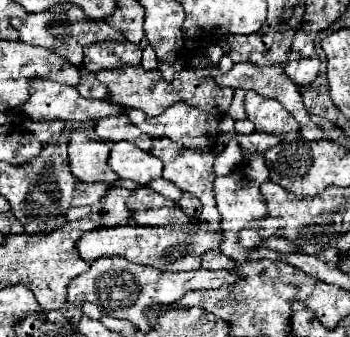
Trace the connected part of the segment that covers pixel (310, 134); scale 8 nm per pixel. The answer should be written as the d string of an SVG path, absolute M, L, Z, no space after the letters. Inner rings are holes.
M241 62L241 64L235 64L227 74L223 74L219 68L215 68L213 80L215 80L219 86L253 90L253 92L257 92L257 94L263 96L263 98L273 98L273 100L281 102L283 108L299 122L299 126L301 126L299 132L301 132L301 136L303 136L305 140L321 140L321 138L323 138L323 130L317 128L317 126L311 122L311 118L309 118L309 114L307 114L307 110L305 110L305 106L303 106L303 102L301 102L301 94L299 94L299 90L297 90L297 86L291 82L291 78L289 78L279 66L261 68L261 66L253 66L253 64L249 64L249 62Z

